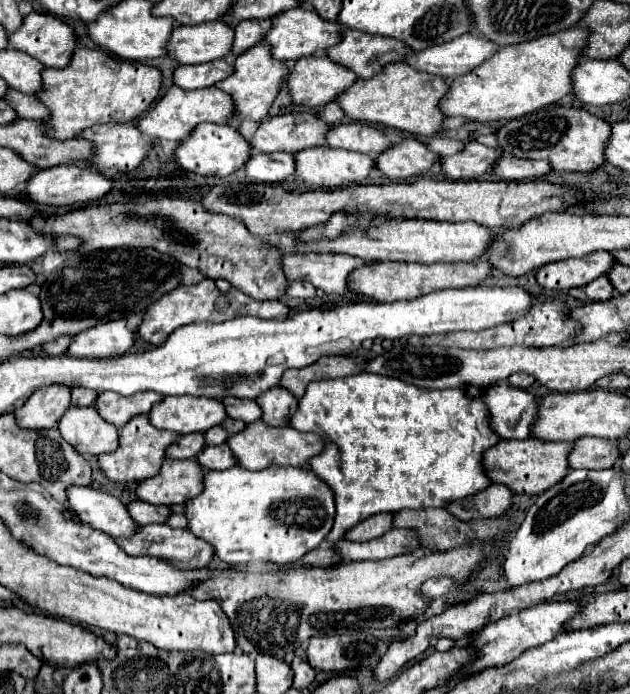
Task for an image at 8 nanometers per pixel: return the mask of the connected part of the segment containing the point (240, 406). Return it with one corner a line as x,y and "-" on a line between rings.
222,399
226,413
232,419
242,419
244,423
254,423
260,419
260,405
252,399

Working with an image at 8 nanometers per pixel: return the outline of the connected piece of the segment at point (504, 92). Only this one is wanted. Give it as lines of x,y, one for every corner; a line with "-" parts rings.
572,27
568,31
502,47
492,59
454,79
440,107
448,117
462,115
470,121
516,119
544,109
572,93
572,71
580,61
584,43
588,43
588,31
584,31
584,27

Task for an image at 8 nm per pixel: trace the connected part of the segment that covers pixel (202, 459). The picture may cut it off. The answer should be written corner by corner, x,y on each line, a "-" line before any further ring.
226,443
216,445
216,447
204,447
204,451
196,459
206,471
230,469
232,465
236,465
236,457
232,457
232,451

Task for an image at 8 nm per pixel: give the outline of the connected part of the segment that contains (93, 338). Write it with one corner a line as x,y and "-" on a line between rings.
116,319
112,323
98,323
96,327
76,335
72,345
68,347
68,355
88,359
120,357
132,345
134,345
134,331
126,327
126,319

